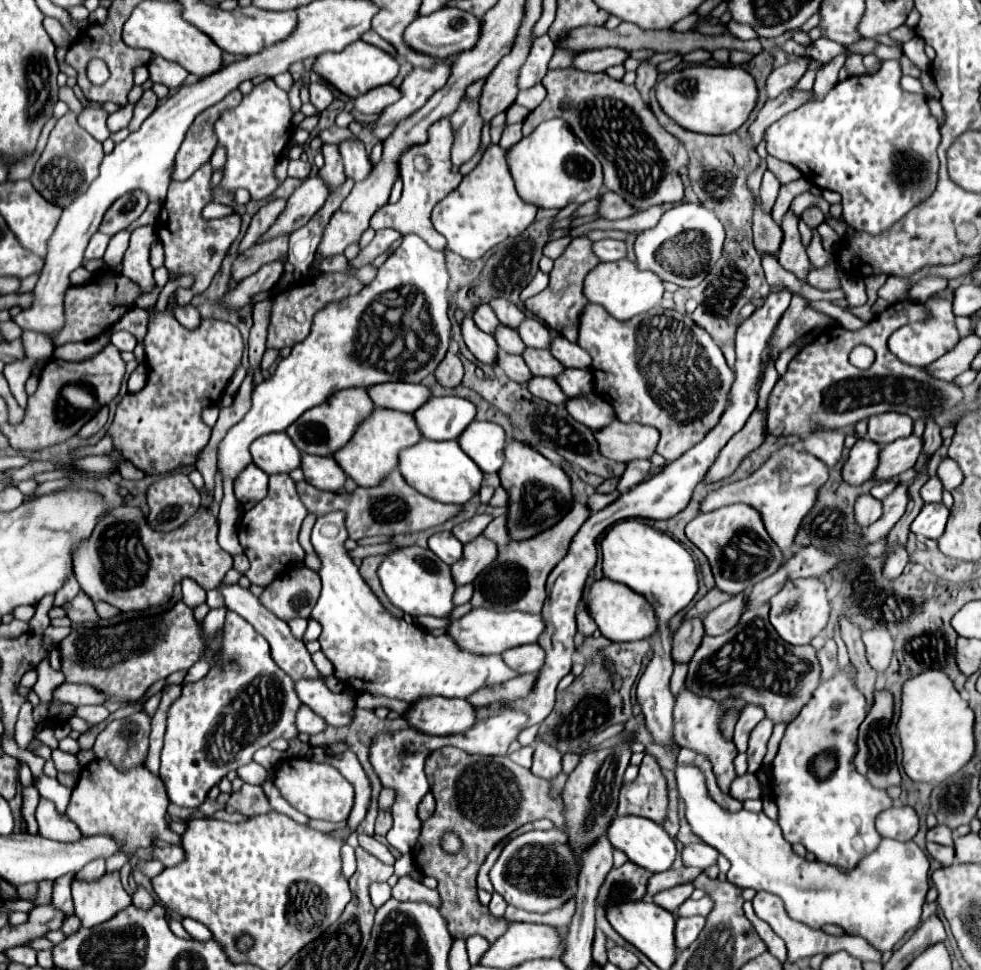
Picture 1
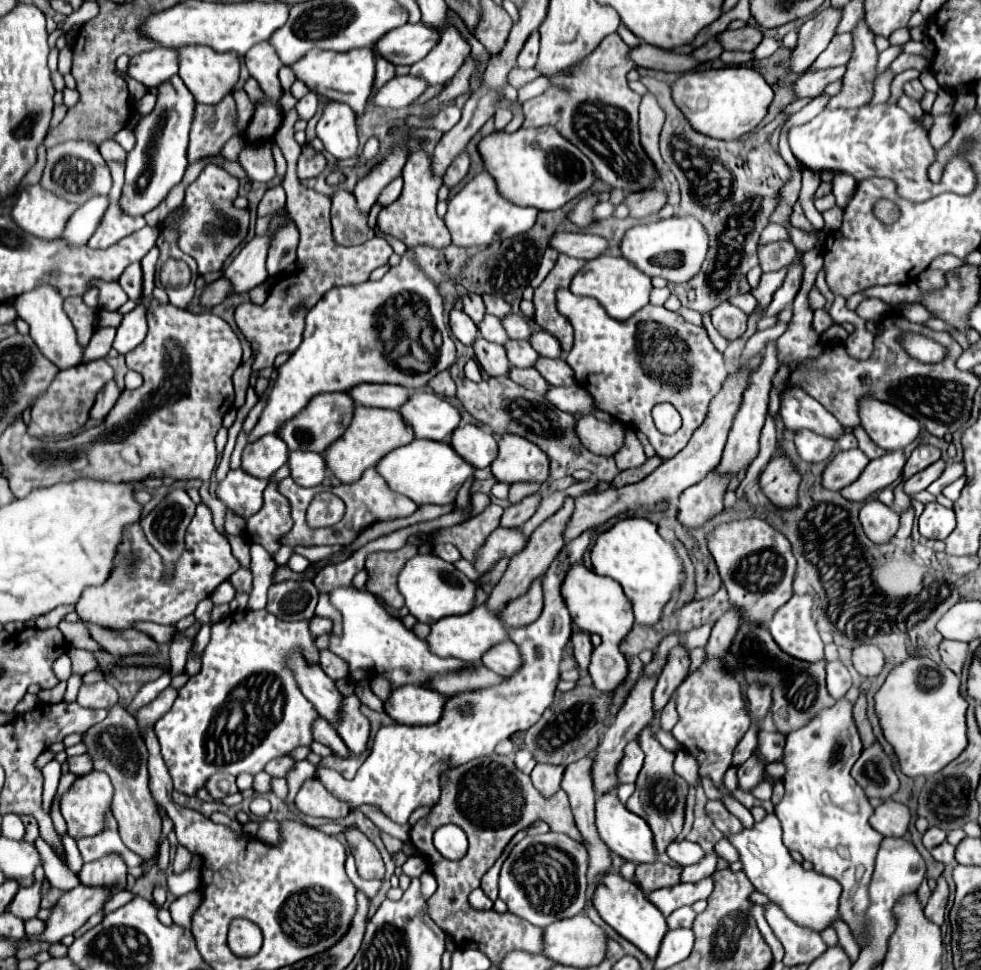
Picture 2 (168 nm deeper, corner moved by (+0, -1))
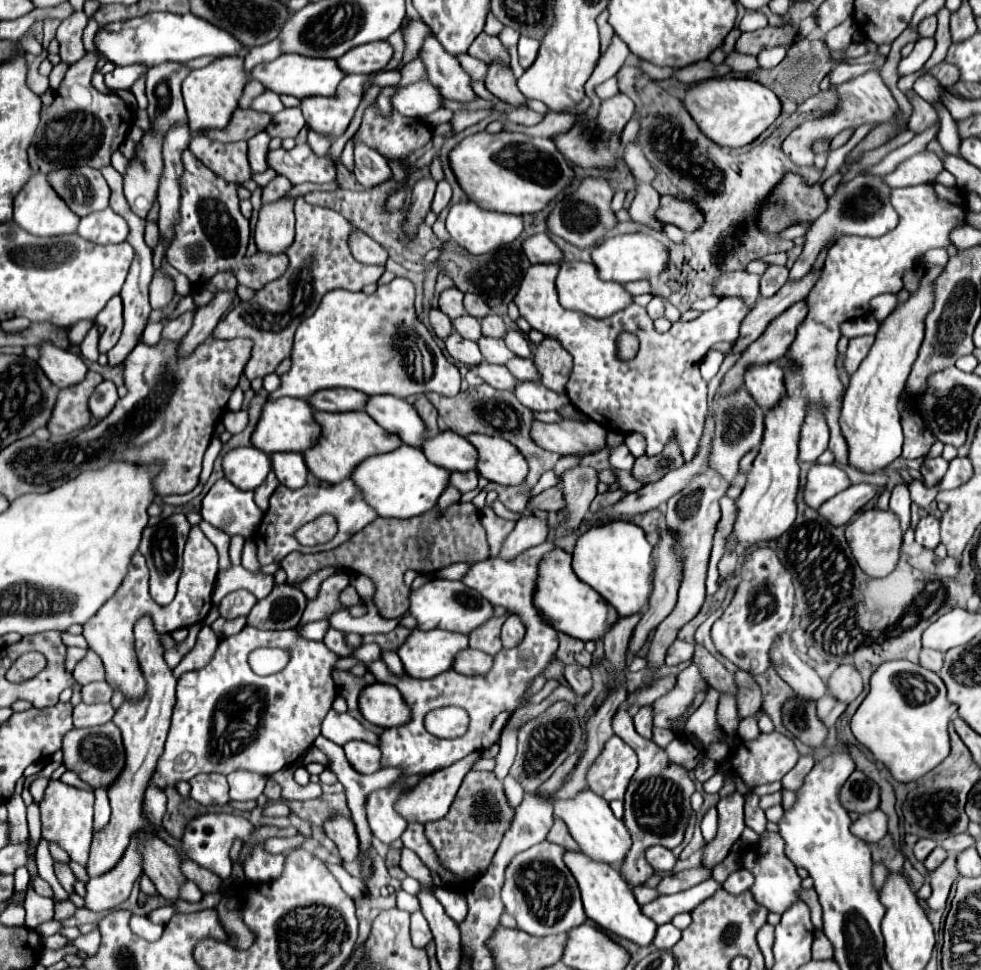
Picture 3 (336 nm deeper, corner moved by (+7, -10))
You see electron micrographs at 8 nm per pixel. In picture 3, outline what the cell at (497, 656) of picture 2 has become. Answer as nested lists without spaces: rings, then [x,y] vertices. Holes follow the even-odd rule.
[[[470,648],[470,650],[462,650],[462,654],[458,654],[458,662],[454,662],[454,670],[458,674],[480,676],[480,674],[488,674],[492,664],[494,664],[494,656]]]

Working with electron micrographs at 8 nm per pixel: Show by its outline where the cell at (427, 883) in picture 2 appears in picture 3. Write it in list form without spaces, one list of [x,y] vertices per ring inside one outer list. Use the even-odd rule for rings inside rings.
[[[416,910],[412,914],[412,926],[410,928],[412,928],[412,942],[414,942],[414,946],[422,946],[424,948],[428,942],[434,940],[432,930],[428,926],[428,920],[424,918],[424,914],[420,910]]]

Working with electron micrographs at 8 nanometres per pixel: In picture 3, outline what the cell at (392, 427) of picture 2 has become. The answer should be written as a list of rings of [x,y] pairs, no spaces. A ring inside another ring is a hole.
[[[318,412],[318,422],[322,422],[322,442],[314,446],[314,450],[306,450],[306,466],[308,470],[322,482],[338,484],[352,476],[356,466],[370,456],[386,454],[402,446],[402,440],[386,430],[368,412]]]

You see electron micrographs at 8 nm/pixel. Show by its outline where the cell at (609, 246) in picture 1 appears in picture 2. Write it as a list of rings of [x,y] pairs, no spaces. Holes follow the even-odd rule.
[[[555,233],[549,239],[549,247],[557,249],[561,255],[577,257],[577,259],[595,259],[607,249],[607,241],[589,233]]]

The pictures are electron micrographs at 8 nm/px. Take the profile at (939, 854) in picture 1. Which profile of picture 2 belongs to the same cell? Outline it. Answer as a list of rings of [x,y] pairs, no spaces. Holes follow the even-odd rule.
[[[945,841],[945,843],[937,845],[935,849],[931,849],[931,855],[933,855],[939,863],[943,863],[943,865],[951,865],[951,863],[955,861],[955,847]]]

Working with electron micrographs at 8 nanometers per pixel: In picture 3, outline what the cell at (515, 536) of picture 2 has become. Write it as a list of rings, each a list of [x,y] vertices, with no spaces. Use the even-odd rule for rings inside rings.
[[[540,518],[518,520],[514,530],[502,542],[498,556],[502,560],[514,560],[524,550],[542,544],[546,540],[546,530],[548,530],[548,520],[540,520]]]

